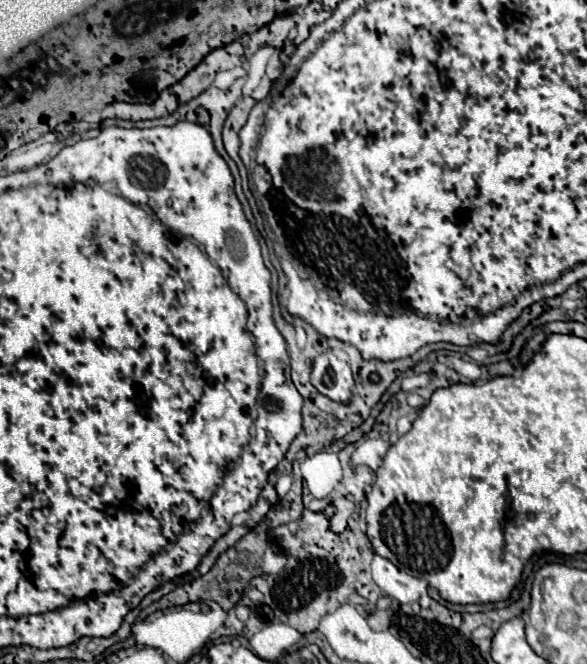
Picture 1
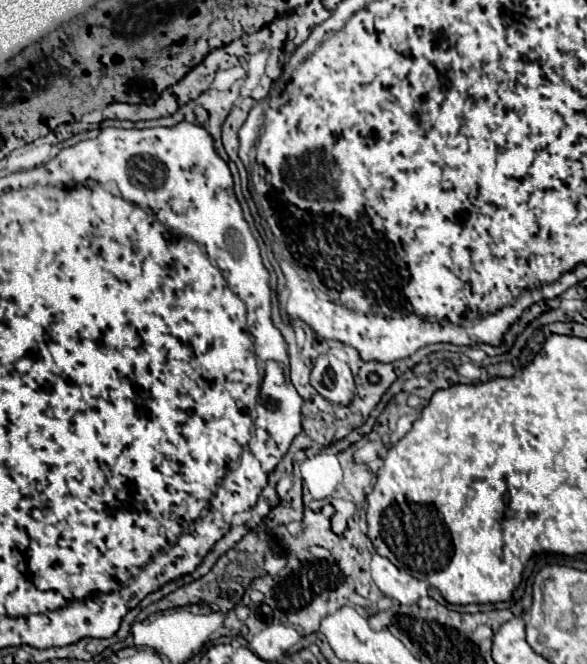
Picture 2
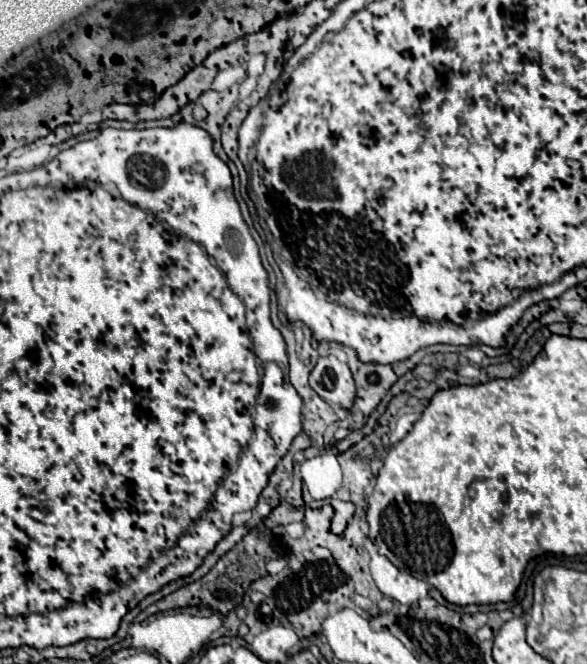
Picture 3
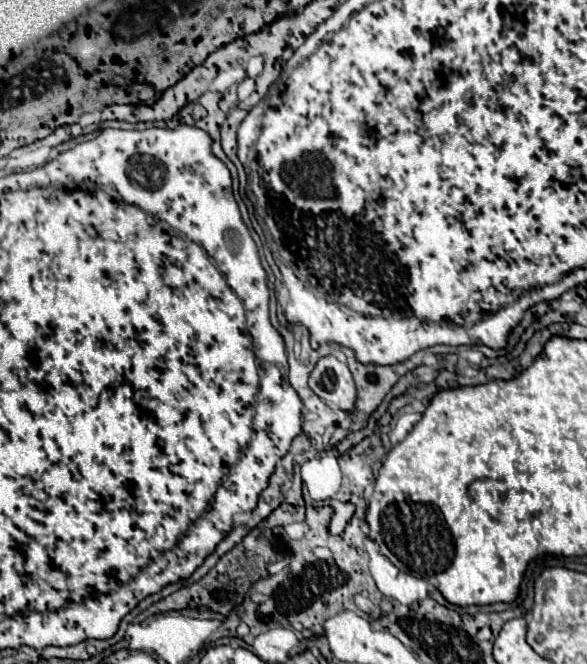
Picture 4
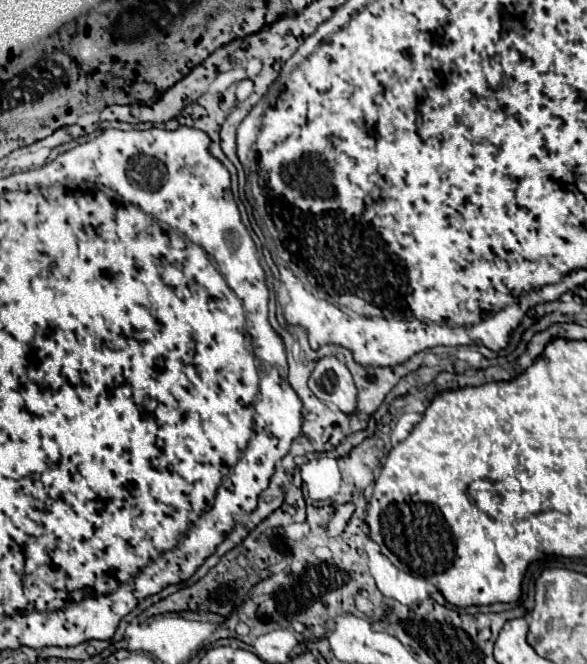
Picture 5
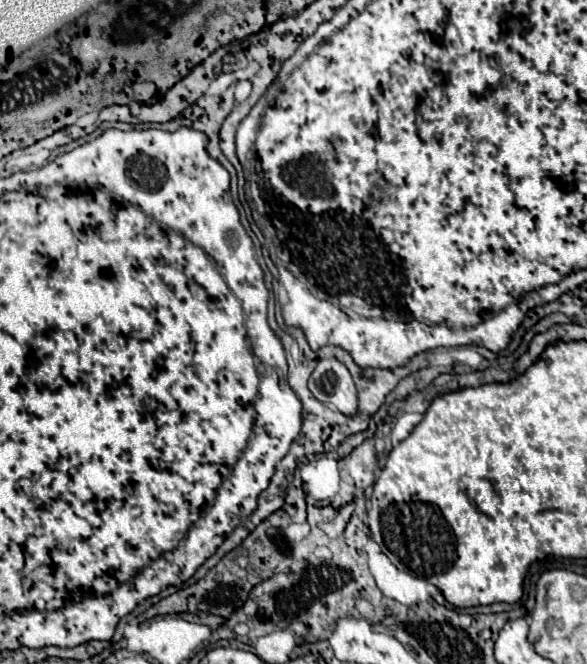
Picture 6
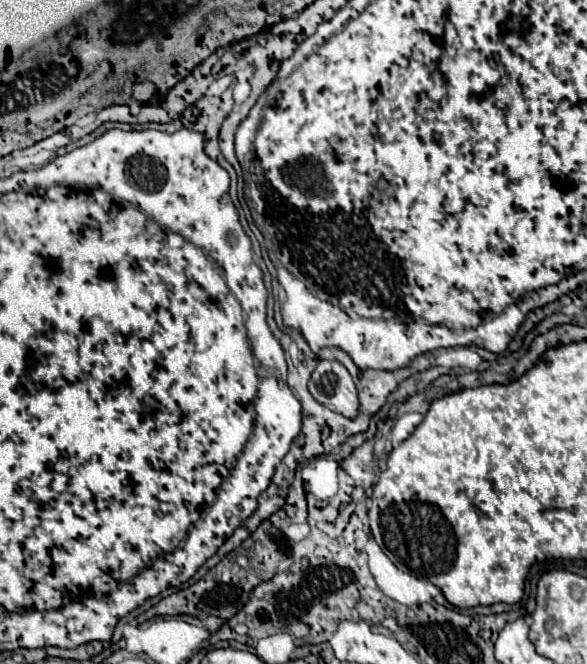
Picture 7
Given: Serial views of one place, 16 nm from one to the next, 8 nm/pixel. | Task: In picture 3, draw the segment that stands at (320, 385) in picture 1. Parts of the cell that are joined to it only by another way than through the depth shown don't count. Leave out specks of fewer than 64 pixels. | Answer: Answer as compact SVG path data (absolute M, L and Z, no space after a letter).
M320 356L312 374L310 374L310 386L328 402L334 406L350 408L356 386L352 372L346 362L340 362L336 356Z

